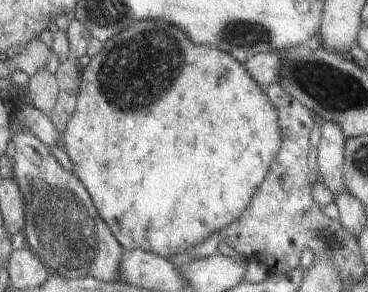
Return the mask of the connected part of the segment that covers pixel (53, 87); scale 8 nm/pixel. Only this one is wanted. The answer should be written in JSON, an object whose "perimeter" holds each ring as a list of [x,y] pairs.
{"perimeter":[[[39,70],[27,80],[25,102],[31,102],[31,106],[41,110],[43,114],[51,112],[51,108],[55,106],[57,94],[59,94],[57,78],[55,78],[55,74],[49,74],[47,70]]]}

